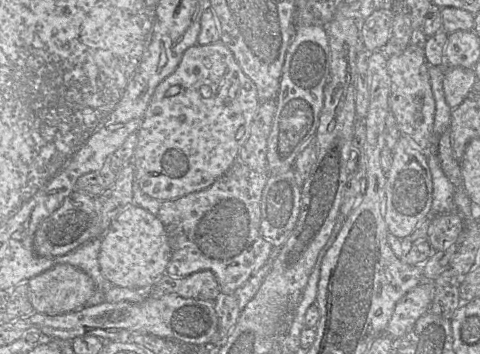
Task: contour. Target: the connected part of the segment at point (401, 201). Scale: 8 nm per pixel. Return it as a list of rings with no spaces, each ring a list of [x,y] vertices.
[[[401,135],[392,152],[392,165],[386,173],[384,219],[389,232],[402,240],[408,237],[430,213],[433,201],[433,181],[426,153],[410,137]]]

